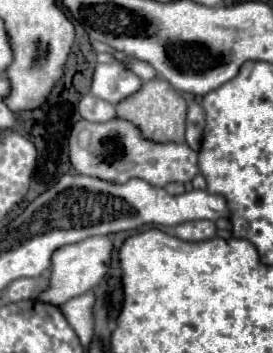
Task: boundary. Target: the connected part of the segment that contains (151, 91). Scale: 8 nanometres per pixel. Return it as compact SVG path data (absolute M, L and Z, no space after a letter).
M155 78L143 88L129 96L127 100L117 104L117 118L129 120L141 130L141 136L151 142L185 142L185 114L187 114L187 102L185 98L171 88L163 78Z

